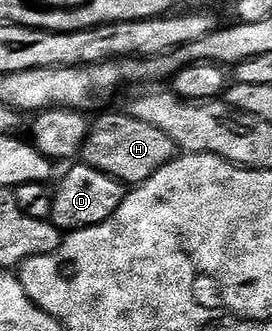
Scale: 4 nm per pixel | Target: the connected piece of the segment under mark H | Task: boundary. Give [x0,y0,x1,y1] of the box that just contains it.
[79,112,177,184]

